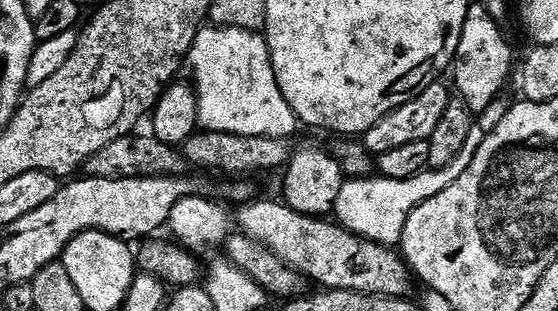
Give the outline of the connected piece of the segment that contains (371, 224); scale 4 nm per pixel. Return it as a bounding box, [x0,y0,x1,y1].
[332,167,451,248]

